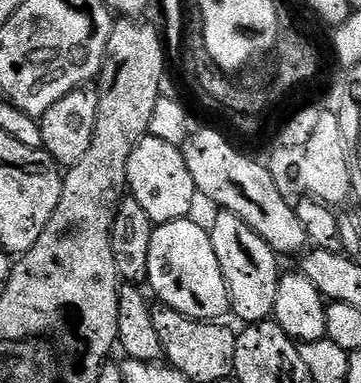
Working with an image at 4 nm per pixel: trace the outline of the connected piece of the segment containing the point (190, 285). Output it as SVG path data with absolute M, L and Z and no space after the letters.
M192 217L175 219L153 230L146 283L152 286L151 294L156 294L163 306L191 319L220 321L230 311L226 277L222 277L222 265L218 265L211 234L194 220Z

